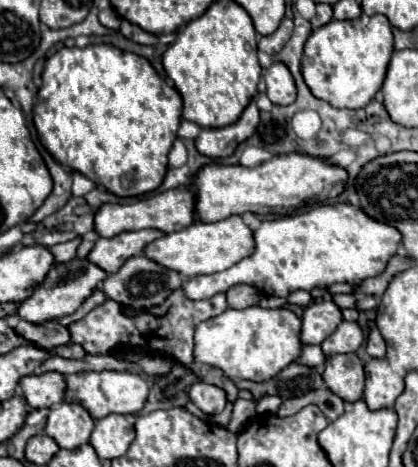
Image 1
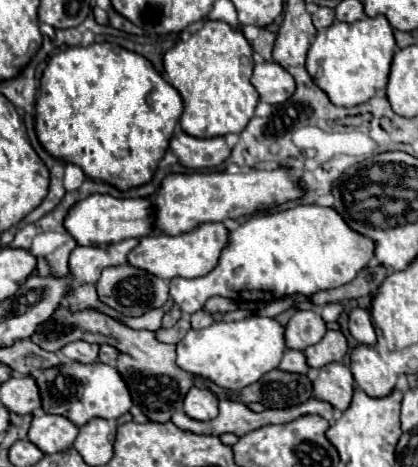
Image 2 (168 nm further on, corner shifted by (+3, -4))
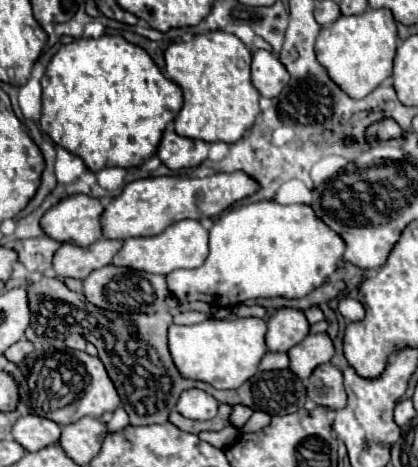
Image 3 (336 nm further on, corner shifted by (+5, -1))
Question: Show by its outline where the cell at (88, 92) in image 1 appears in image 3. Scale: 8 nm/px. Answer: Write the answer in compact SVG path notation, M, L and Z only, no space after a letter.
M100 36L94 40L76 38L74 42L60 46L44 72L40 128L56 146L80 156L92 172L100 172L108 166L134 168L156 154L162 132L176 118L180 108L182 90L160 72L140 46L126 42L122 36Z

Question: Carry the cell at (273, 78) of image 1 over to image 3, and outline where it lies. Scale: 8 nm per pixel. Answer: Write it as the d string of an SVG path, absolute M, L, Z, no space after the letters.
M256 50L252 56L252 84L264 98L276 98L288 84L290 74L284 64L266 50Z

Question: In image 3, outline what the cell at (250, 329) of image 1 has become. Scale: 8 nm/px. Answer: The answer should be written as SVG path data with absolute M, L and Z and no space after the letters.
M240 318L240 320L206 320L194 326L176 326L168 330L170 354L174 356L176 368L186 378L202 380L214 388L240 388L260 366L266 348L268 326L262 318Z

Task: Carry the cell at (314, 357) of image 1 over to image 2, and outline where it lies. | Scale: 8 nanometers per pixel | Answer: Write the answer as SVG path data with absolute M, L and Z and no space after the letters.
M286 349L282 355L282 361L278 365L280 371L288 371L288 373L308 373L308 365L306 365L306 357L302 351L294 351L294 349Z

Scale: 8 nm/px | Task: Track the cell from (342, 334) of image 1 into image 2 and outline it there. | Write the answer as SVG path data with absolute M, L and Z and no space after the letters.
M326 331L316 345L304 349L304 355L308 359L308 367L320 369L328 363L342 361L346 351L348 351L346 337L340 331Z

